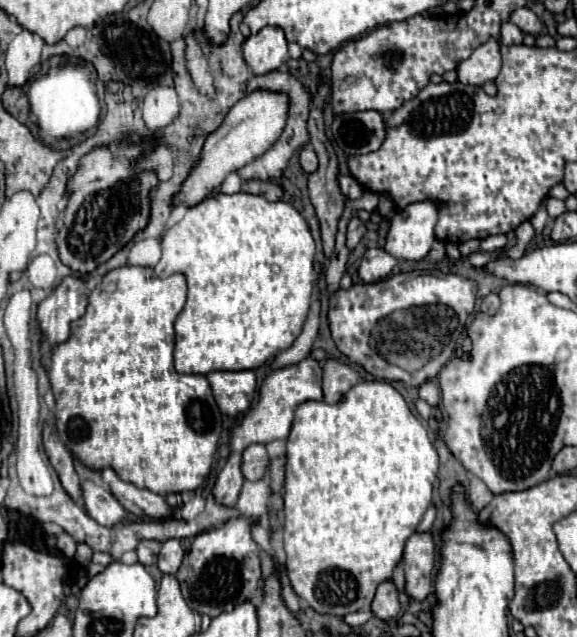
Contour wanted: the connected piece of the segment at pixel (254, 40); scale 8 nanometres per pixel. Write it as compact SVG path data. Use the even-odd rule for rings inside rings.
M263 27L243 43L245 63L253 73L269 73L287 61L287 41L281 27Z

